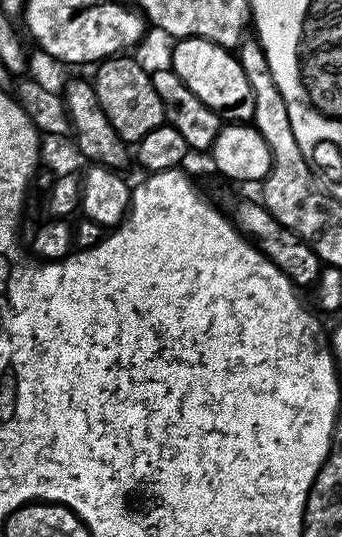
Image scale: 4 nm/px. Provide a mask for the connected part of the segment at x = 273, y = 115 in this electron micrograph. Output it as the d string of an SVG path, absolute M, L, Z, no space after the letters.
M253 60L249 65L248 73L253 73L253 81L249 84L249 87L251 89L257 85L257 89L261 89L261 105L253 105L253 115L255 115L253 123L260 134L263 135L263 139L269 147L269 152L273 155L273 166L261 185L261 188L263 188L261 199L266 209L276 210L280 216L287 213L297 215L300 213L301 203L307 195L309 187L307 177L309 173L311 175L311 169L291 129L286 104L283 103L283 99L277 101L279 91L275 87L275 83L269 85L269 81L265 81L265 73L257 73L257 69L261 69L261 65L258 61Z

